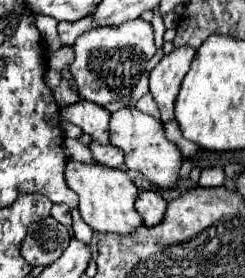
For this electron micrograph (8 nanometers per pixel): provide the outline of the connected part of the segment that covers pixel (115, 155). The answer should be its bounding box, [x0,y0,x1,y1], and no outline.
[90,142,124,168]

